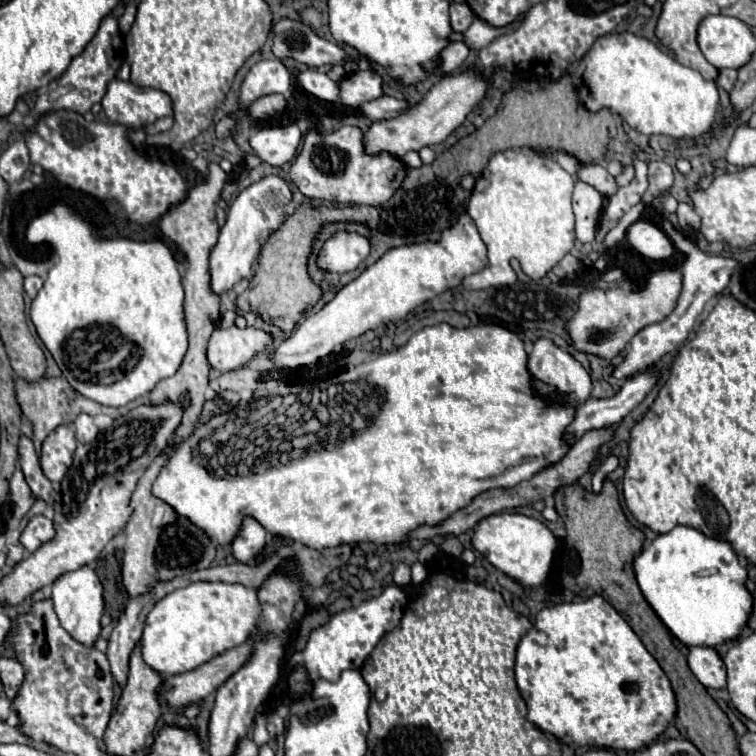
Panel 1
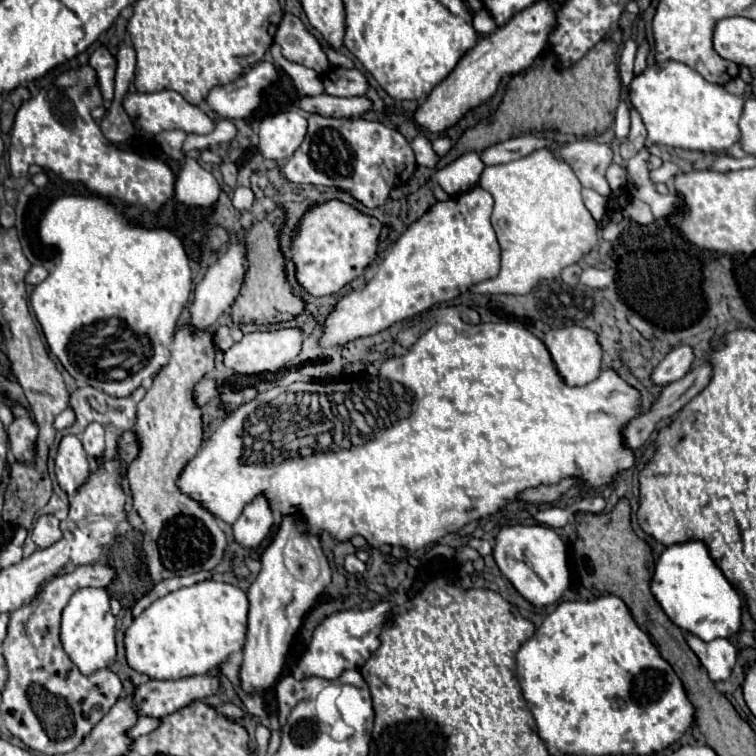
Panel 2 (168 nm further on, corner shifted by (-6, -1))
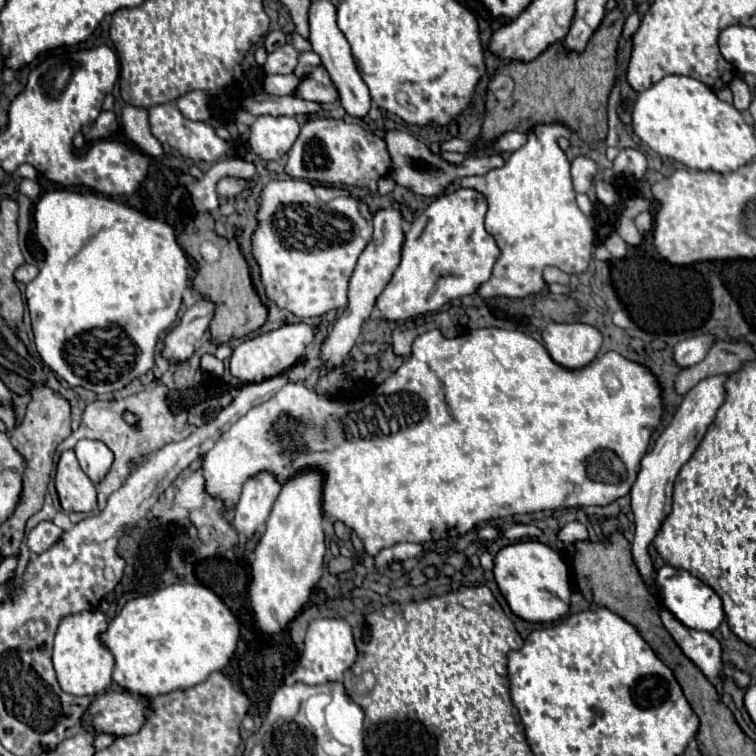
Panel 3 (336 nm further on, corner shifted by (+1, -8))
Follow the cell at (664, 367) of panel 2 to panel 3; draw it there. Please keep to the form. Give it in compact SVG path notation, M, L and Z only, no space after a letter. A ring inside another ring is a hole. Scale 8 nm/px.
M703 334L703 336L695 336L695 338L689 338L689 340L683 340L681 344L677 344L677 348L673 352L675 362L679 366L683 366L683 368L695 366L697 362L701 362L705 358L705 354L713 346L713 342L715 342L713 334Z

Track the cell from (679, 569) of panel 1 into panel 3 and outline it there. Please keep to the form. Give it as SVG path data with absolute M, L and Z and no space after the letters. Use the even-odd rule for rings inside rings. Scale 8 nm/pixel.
M663 566L661 570L657 570L657 590L663 598L663 604L669 608L669 612L673 612L673 616L677 620L681 620L687 628L693 630L705 630L705 632L713 632L717 630L717 626L723 622L725 614L723 614L723 606L721 606L721 598L707 586L703 584L699 578L695 578L693 574L689 574L687 570L681 568L673 568L673 566Z

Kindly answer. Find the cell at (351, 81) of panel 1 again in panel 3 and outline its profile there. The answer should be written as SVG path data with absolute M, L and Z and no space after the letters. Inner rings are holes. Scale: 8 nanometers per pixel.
M319 66L299 82L299 86L295 88L295 96L303 98L303 100L325 104L325 102L337 100L337 90L335 90L327 70L323 66Z

